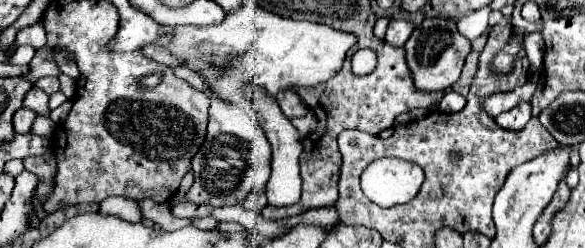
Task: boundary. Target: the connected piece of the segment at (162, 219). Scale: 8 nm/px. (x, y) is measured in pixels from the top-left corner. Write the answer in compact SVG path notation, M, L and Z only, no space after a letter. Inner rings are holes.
M142 200L140 208L142 208L142 216L144 218L152 220L154 224L158 224L166 232L184 228L184 226L192 223L190 218L176 218L176 216L172 216L168 204L156 204L156 202L150 202L150 200Z

